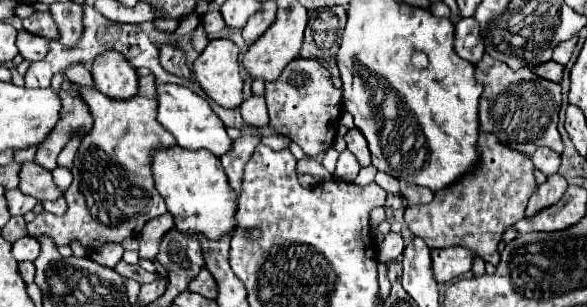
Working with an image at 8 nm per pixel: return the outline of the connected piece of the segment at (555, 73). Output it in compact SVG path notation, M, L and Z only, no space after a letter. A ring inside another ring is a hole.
M546 62L542 66L536 66L536 70L532 70L536 76L544 78L544 80L552 80L552 82L560 82L562 80L562 72L564 68L558 62Z

